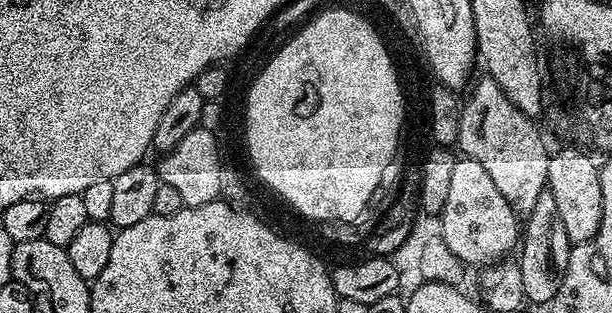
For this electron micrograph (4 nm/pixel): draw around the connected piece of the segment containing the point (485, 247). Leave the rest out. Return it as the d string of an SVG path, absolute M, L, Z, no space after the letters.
M458 158L455 162L455 170L451 170L451 187L447 189L447 202L440 212L442 220L441 238L445 240L447 246L451 248L451 253L462 260L466 266L472 264L481 264L480 266L489 266L502 258L508 257L509 251L518 247L519 241L523 235L523 224L517 215L517 211L499 194L495 181L479 166L479 162L468 158Z

